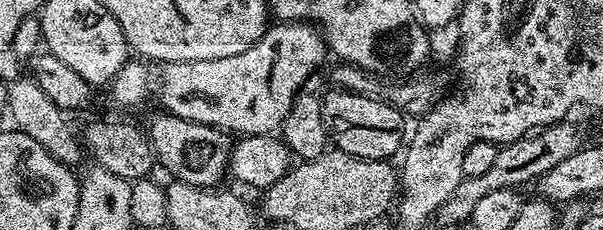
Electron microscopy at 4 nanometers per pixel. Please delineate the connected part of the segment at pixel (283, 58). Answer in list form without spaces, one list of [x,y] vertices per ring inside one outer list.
[[[302,21],[275,23],[263,32],[263,38],[253,43],[253,47],[245,47],[245,51],[237,51],[237,55],[225,55],[225,59],[162,62],[159,101],[166,112],[186,121],[212,125],[214,129],[235,135],[271,135],[282,126],[285,115],[306,86],[303,84],[310,79],[311,72],[322,63],[323,53],[325,42],[316,26]]]

